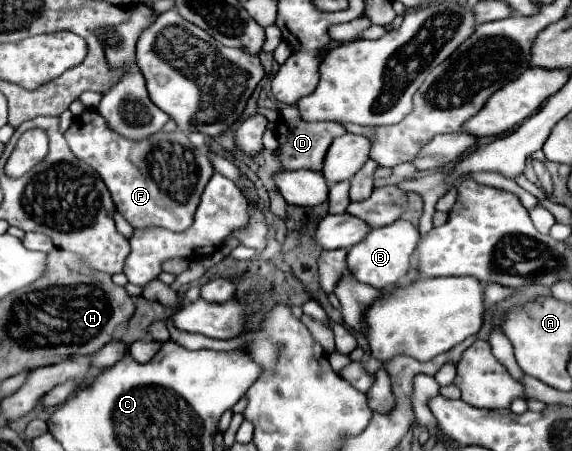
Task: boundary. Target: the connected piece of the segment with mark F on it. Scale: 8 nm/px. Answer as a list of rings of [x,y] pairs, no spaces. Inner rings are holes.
[[[85,109],[75,117],[71,127],[65,131],[65,139],[77,159],[97,169],[111,191],[117,211],[135,229],[157,225],[169,231],[185,231],[193,223],[199,197],[215,173],[207,149],[193,147],[185,133],[159,131],[153,137],[133,141],[109,129],[97,109]]]

